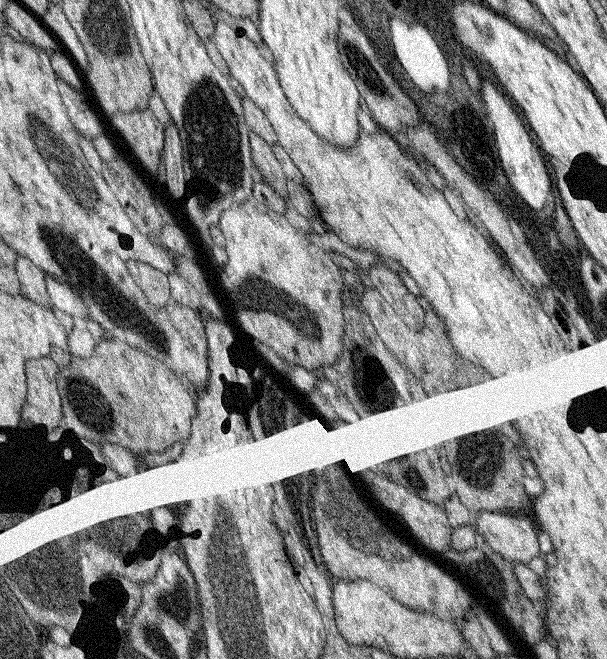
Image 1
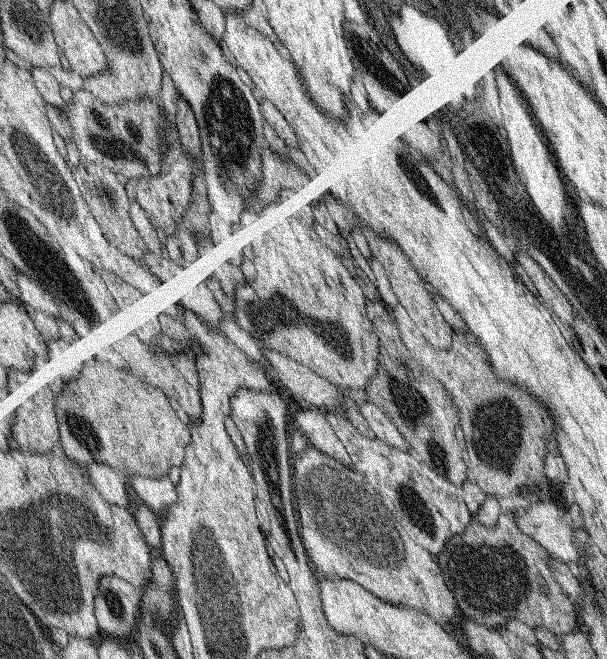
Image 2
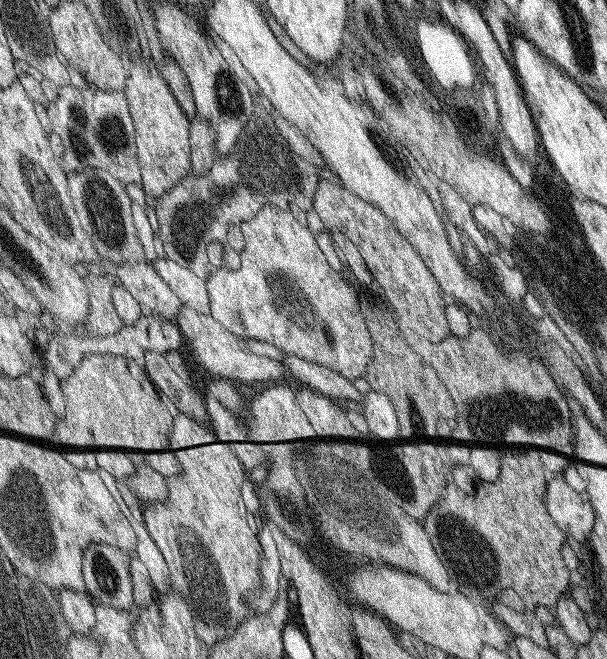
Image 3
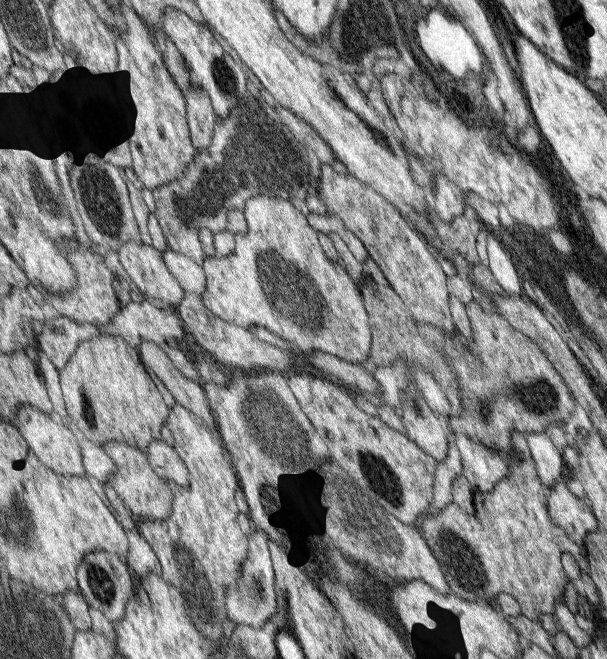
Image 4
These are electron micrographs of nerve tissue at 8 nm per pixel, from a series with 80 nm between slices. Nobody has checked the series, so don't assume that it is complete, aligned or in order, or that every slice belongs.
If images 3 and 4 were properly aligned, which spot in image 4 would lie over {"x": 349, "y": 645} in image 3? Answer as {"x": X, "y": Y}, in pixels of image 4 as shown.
{"x": 348, "y": 654}

